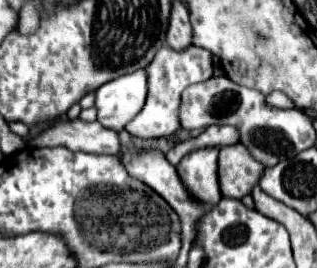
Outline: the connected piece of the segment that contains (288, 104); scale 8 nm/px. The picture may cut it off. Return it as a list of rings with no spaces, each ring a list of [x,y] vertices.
[[[279,90],[267,94],[267,104],[275,106],[275,108],[293,108],[293,102],[283,92],[279,92]]]

